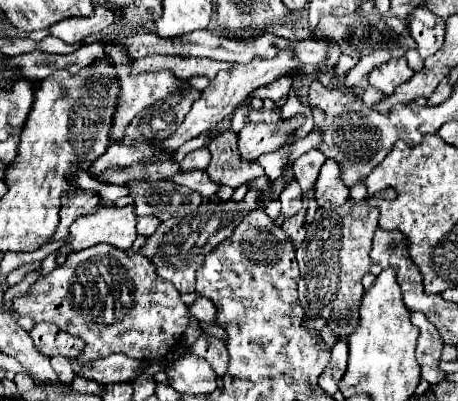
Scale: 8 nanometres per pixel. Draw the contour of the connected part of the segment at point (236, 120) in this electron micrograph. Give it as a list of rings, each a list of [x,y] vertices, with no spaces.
[[[250,105],[237,108],[233,112],[233,116],[231,119],[232,124],[230,129],[233,132],[238,133],[246,124],[246,117],[251,111],[253,111],[253,108]]]

